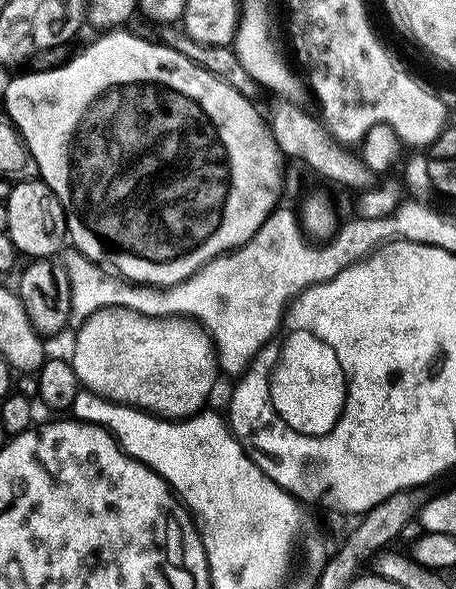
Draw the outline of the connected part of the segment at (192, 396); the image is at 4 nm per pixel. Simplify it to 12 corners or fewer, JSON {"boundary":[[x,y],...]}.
{"boundary":[[99,308],[81,385],[161,418],[205,407],[214,341],[192,318]]}

